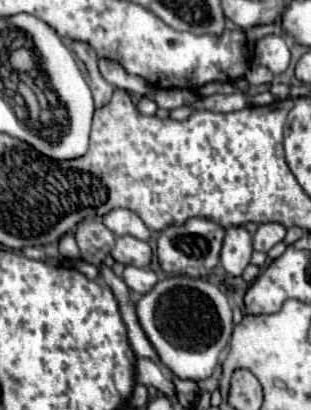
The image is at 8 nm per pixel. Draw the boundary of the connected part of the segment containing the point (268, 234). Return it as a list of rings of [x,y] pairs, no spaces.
[[[276,222],[260,224],[254,234],[254,250],[266,254],[274,244],[282,242],[284,236],[286,236],[286,228],[282,224],[276,224]]]

